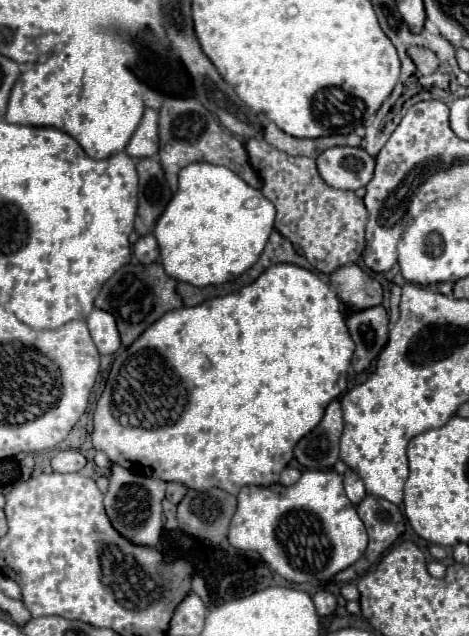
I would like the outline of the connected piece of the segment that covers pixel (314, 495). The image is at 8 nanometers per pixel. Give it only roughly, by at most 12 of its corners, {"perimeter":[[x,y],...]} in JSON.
{"perimeter":[[336,471],[244,487],[228,541],[294,583],[362,557]]}

